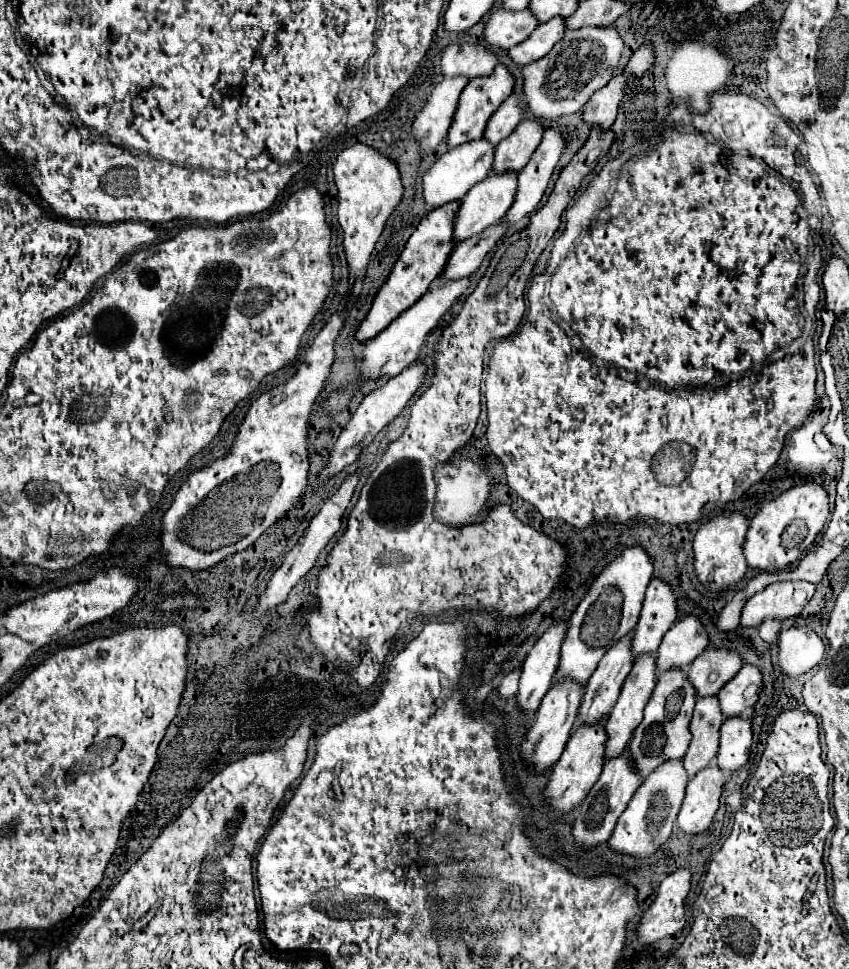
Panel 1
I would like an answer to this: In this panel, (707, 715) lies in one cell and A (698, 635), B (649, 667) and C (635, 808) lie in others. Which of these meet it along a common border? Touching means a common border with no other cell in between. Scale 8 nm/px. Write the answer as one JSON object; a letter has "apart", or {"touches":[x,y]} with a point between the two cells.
{"A":"apart","B":"apart","C":{"touches":[684,768]}}

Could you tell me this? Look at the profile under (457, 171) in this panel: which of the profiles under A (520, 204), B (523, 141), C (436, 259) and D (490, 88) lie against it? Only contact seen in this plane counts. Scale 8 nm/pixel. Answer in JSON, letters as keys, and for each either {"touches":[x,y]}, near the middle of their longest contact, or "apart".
{"A":"apart","B":{"touches":[493,159]},"C":{"touches":[444,205]},"D":{"touches":[465,142]}}

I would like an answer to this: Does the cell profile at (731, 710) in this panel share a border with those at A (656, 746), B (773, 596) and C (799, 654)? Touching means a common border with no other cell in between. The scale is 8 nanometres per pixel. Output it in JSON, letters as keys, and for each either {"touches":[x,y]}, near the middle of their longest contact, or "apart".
{"A":"apart","B":"apart","C":"apart"}

